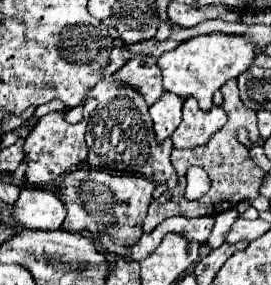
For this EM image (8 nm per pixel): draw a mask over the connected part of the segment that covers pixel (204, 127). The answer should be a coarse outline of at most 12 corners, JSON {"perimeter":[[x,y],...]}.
{"perimeter":[[183,103],[183,121],[173,131],[177,149],[207,145],[227,117],[223,107],[201,111]]}

